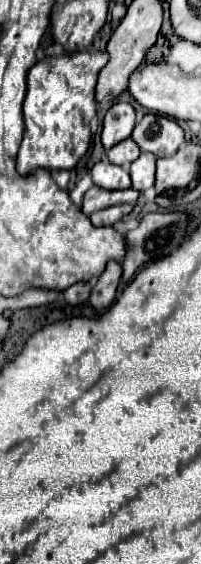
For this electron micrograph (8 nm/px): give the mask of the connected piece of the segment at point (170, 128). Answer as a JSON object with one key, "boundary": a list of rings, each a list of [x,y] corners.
{"boundary":[[[145,114],[133,128],[131,138],[143,152],[151,152],[157,158],[173,156],[185,142],[183,128],[169,116]]]}

